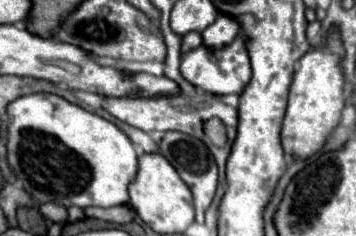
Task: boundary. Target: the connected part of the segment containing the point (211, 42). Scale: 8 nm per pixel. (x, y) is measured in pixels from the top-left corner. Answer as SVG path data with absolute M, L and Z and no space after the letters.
M217 16L217 20L211 26L207 26L201 36L203 36L203 46L219 50L229 46L237 34L239 34L239 24L235 24L231 16Z

